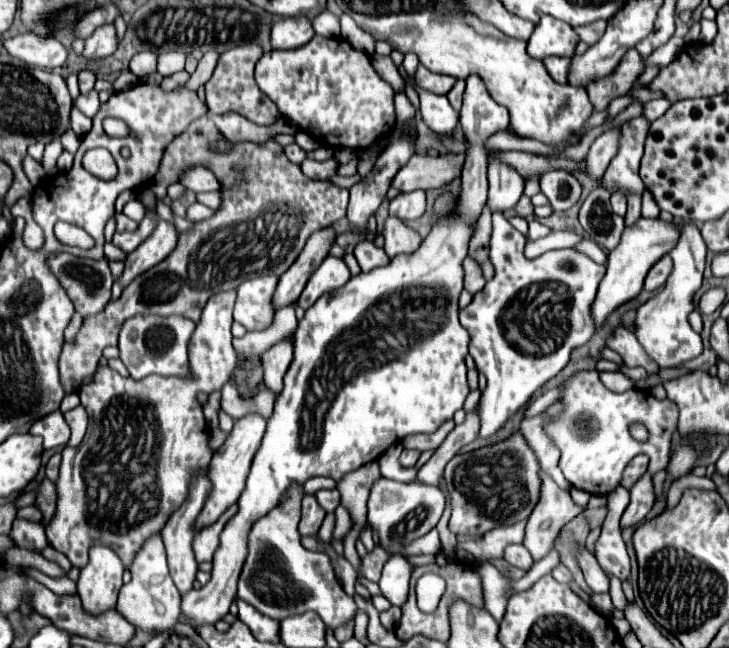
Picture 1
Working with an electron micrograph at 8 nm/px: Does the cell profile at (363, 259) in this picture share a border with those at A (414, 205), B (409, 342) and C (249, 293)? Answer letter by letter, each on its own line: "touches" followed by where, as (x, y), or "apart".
A: apart
B: touches (376, 267)
C: apart

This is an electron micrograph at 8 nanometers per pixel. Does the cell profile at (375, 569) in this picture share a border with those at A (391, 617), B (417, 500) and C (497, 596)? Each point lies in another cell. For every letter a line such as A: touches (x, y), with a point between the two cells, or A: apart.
A: apart
B: touches (385, 549)
C: apart

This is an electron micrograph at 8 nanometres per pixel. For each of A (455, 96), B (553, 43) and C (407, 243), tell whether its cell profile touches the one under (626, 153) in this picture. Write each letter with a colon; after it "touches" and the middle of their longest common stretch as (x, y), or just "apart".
A: apart
B: apart
C: apart

